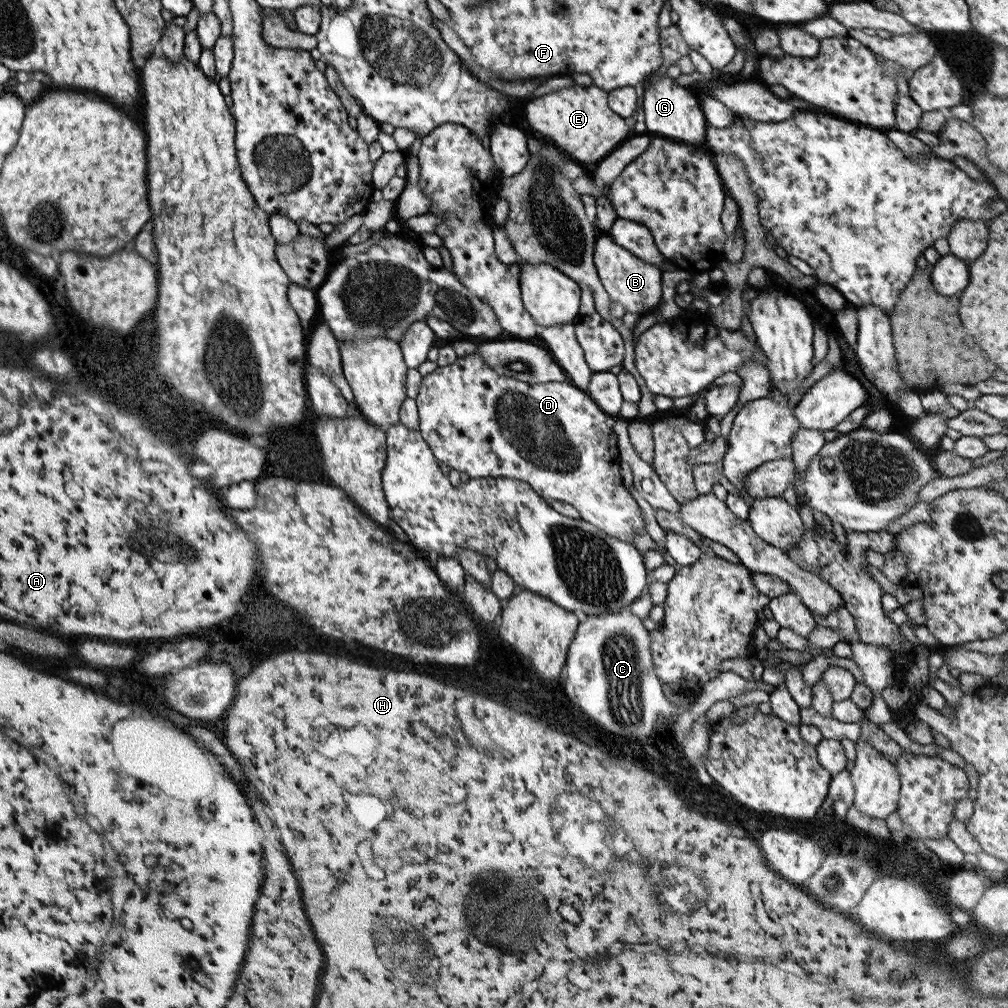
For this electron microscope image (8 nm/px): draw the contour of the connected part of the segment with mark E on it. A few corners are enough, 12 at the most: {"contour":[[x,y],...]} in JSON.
{"contour":[[575,85],[522,114],[570,159],[597,164],[632,136],[608,91]]}

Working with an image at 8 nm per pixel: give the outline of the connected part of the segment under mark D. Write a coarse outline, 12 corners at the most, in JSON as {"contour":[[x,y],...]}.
{"contour":[[478,350],[422,377],[422,438],[631,542],[644,530],[587,391]]}

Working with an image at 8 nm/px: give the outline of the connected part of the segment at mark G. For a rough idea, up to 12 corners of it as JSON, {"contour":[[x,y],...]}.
{"contour":[[667,76],[645,80],[646,133],[703,147],[698,96]]}

